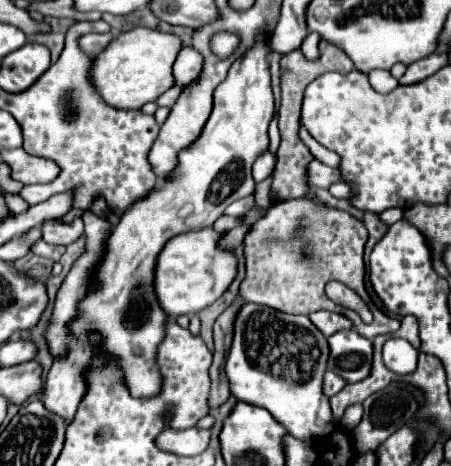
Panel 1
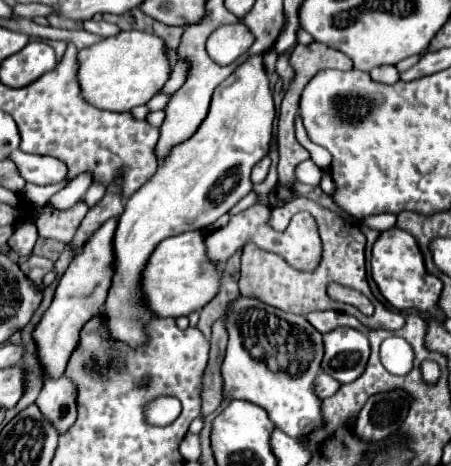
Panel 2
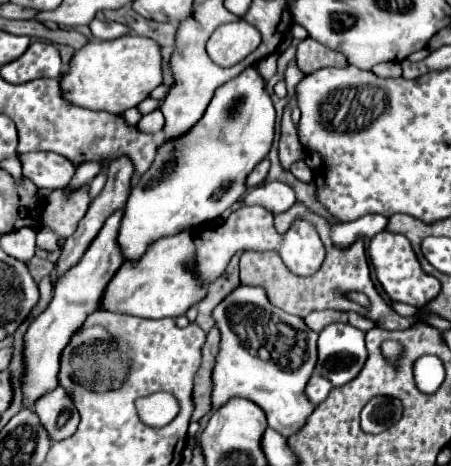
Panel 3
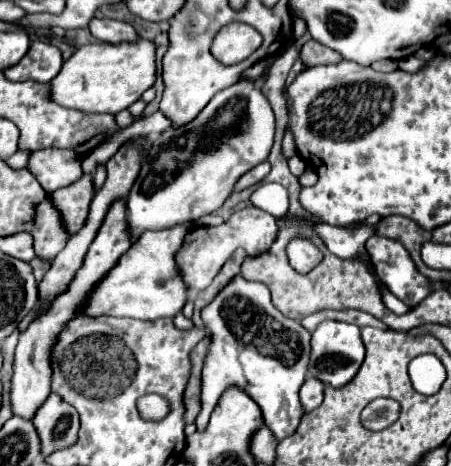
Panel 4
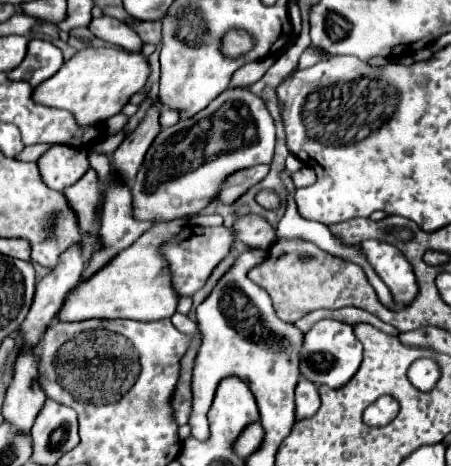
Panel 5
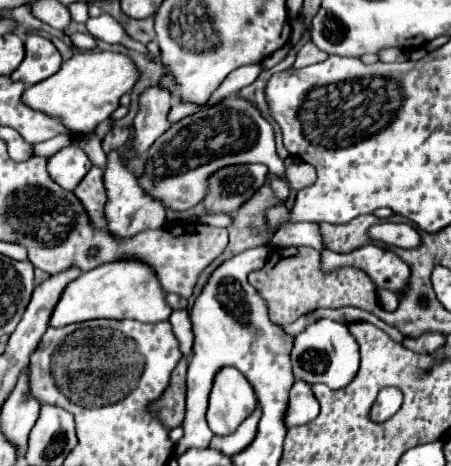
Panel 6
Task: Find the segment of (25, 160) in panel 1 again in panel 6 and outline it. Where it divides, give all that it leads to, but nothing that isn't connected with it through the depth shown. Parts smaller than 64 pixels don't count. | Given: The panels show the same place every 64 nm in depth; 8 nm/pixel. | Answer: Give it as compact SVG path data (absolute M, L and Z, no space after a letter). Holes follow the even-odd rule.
M76 146L62 148L48 162L50 176L62 188L68 188L68 190L74 190L84 180L84 176L88 174L90 168L92 168L90 158L84 154L84 150L80 150Z

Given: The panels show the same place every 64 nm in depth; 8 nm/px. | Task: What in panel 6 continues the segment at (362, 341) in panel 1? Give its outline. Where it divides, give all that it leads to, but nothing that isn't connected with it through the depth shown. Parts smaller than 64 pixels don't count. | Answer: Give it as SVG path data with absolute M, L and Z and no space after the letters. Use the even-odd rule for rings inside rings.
M318 320L308 328L304 328L304 332L294 336L290 360L294 378L304 380L308 384L322 382L332 390L340 390L354 380L360 356L358 356L358 344L354 336L348 332L348 326L332 320Z

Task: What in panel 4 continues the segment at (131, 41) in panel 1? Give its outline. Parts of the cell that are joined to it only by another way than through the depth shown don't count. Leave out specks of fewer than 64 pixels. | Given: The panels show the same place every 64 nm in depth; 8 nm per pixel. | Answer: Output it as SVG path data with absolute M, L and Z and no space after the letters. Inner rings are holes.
M138 40L132 44L86 44L78 48L70 60L64 62L60 74L50 82L50 100L64 106L74 108L84 114L118 114L126 110L132 102L140 98L144 90L148 90L156 80L156 44L148 40Z

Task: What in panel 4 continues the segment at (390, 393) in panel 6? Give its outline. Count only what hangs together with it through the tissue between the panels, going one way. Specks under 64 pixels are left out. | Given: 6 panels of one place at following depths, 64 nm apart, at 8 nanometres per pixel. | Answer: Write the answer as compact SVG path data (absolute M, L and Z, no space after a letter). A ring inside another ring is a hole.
M376 398L362 410L362 424L368 430L388 428L394 420L398 420L400 404L392 398Z

